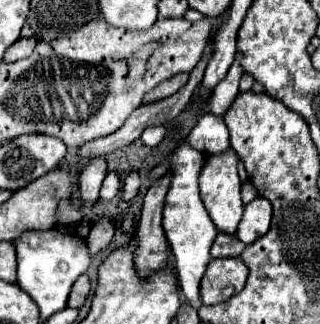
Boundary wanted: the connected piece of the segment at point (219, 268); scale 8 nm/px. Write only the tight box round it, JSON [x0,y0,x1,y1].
[200,258,248,304]

